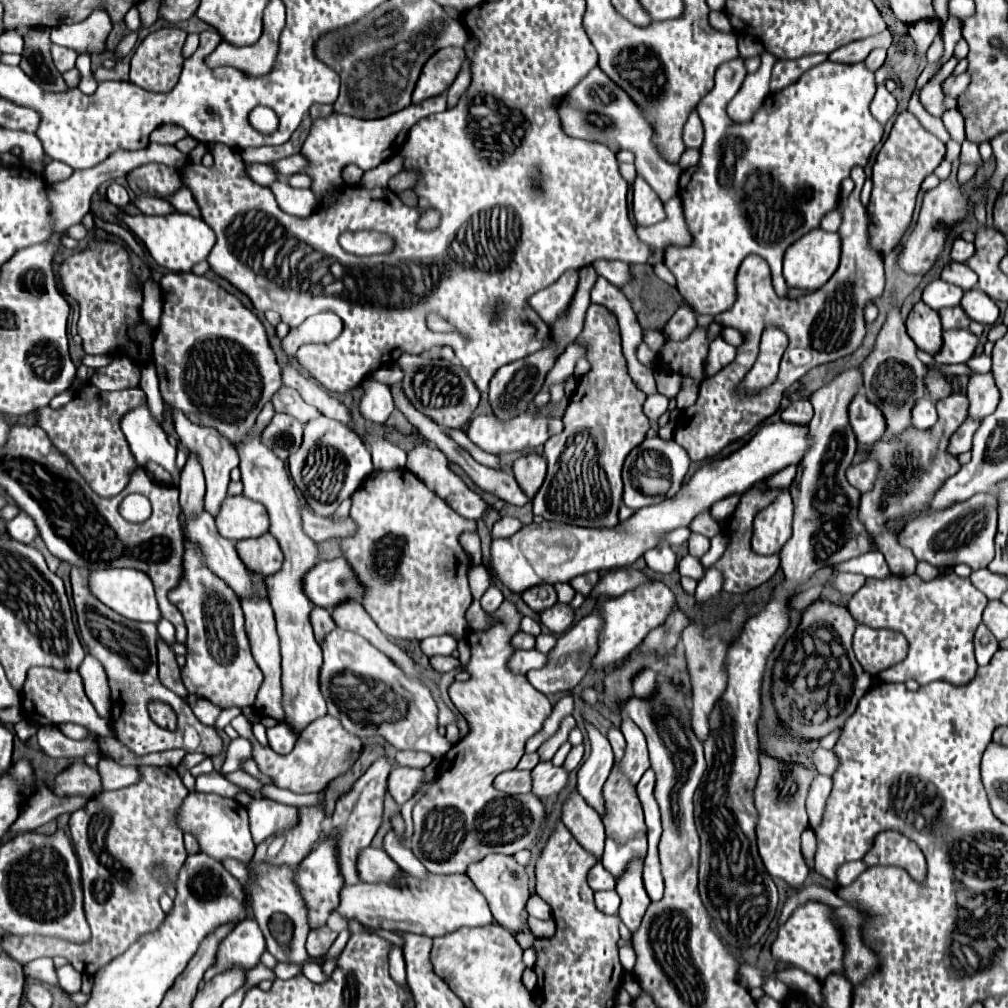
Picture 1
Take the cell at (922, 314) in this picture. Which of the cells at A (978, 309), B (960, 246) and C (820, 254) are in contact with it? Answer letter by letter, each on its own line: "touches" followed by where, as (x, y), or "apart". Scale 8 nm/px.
A: apart
B: apart
C: apart

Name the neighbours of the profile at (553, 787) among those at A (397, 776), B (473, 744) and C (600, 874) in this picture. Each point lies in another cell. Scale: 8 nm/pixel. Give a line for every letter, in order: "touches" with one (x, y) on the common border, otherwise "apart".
A: apart
B: touches (536, 795)
C: apart

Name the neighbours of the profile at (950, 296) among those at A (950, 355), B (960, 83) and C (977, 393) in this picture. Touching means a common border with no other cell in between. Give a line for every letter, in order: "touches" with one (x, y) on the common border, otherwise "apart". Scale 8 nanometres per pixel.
A: apart
B: apart
C: apart

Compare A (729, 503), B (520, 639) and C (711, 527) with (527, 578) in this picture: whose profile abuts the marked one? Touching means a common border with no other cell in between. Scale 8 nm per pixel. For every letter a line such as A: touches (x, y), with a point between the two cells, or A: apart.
A: touches (723, 498)
B: apart
C: touches (697, 515)

